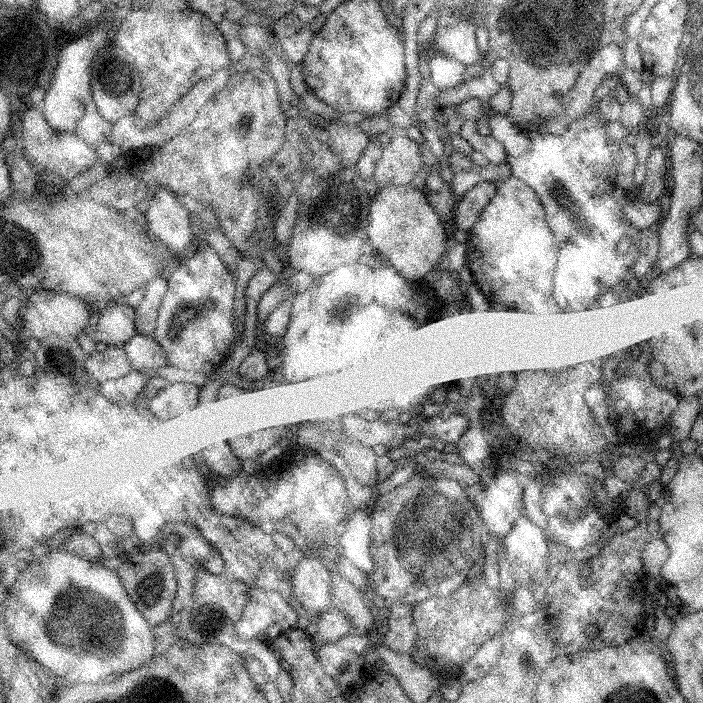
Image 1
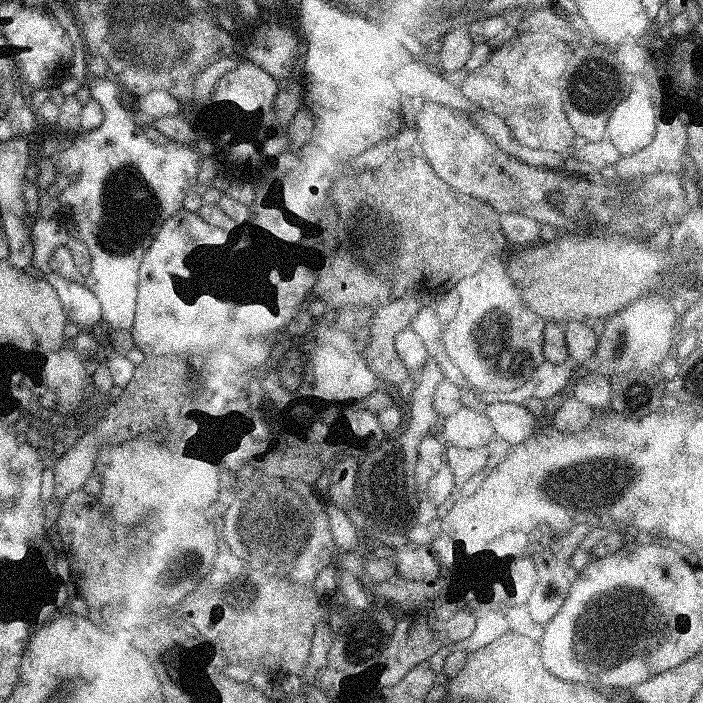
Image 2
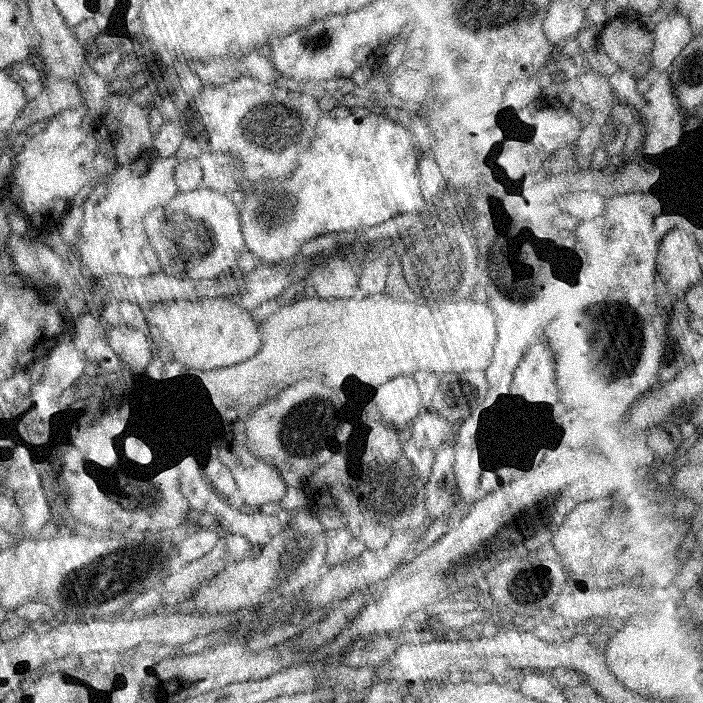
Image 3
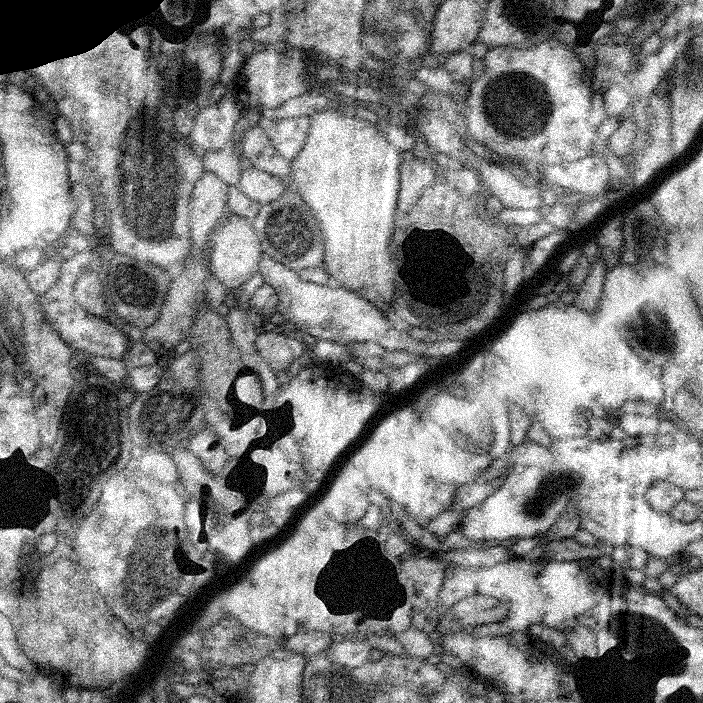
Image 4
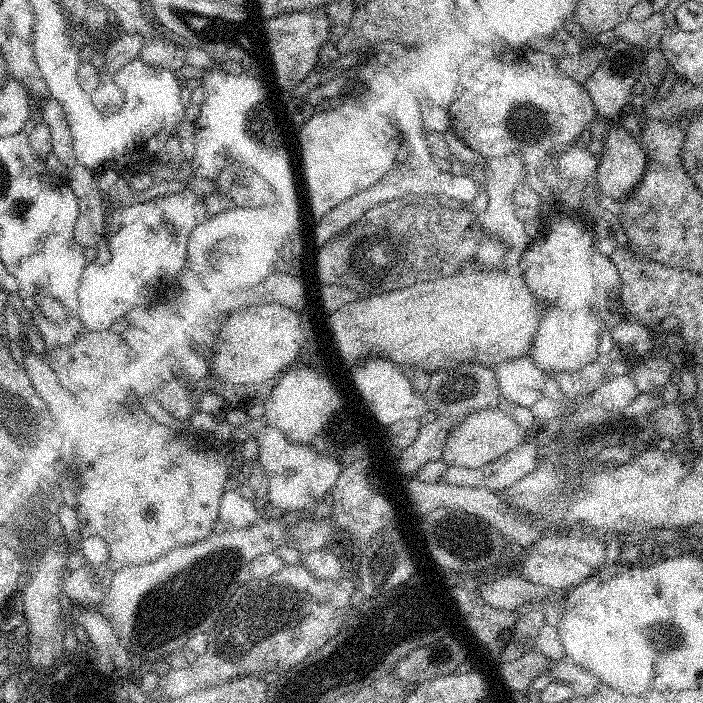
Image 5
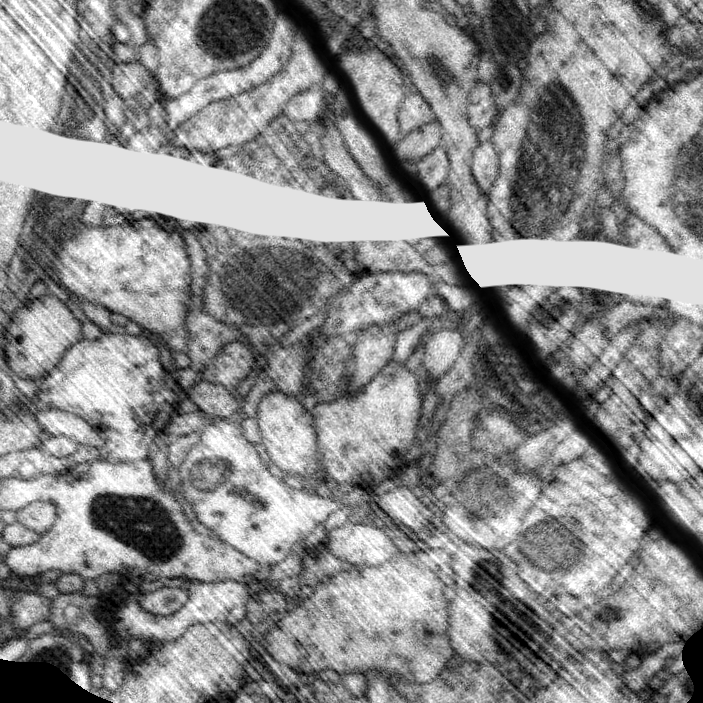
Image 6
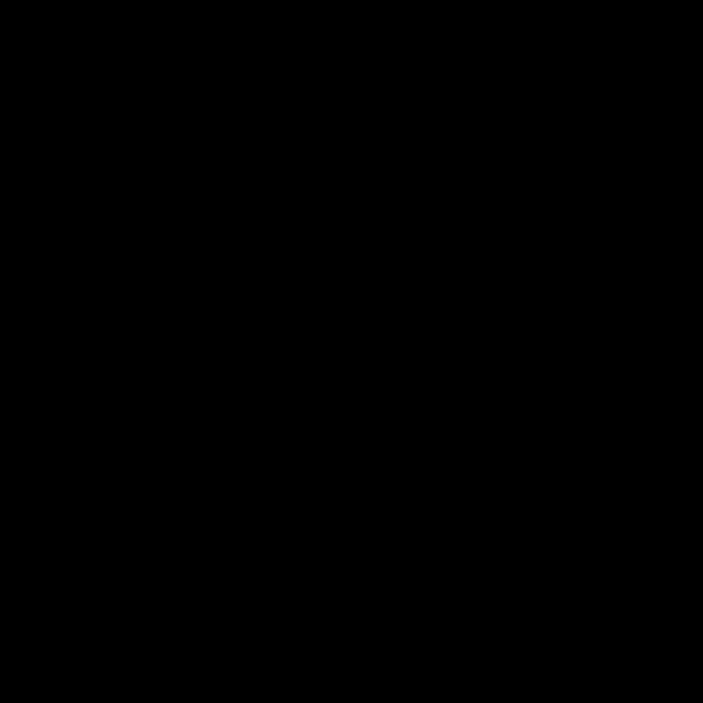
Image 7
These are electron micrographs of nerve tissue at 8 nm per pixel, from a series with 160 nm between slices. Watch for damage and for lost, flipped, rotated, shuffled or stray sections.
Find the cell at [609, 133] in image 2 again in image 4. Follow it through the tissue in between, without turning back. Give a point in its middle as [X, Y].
[458, 26]

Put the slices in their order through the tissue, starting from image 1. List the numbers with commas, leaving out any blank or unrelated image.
1, 2, 6, 4, 5, 3

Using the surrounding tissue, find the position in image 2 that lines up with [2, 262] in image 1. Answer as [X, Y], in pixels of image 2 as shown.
[695, 278]

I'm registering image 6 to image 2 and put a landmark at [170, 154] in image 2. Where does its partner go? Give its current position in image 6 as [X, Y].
[107, 465]

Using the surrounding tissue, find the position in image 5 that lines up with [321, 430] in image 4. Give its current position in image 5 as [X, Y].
[328, 402]

